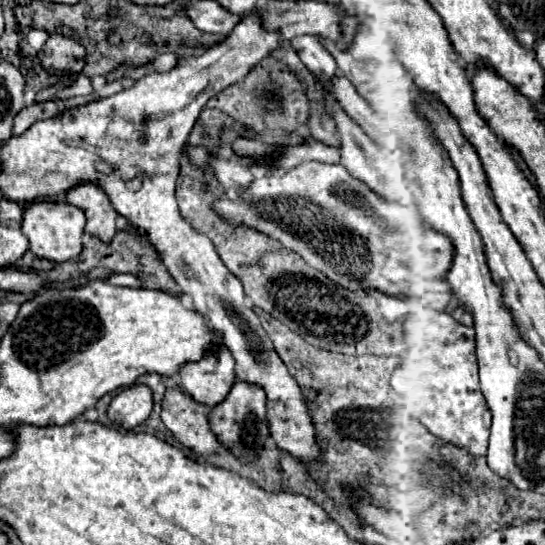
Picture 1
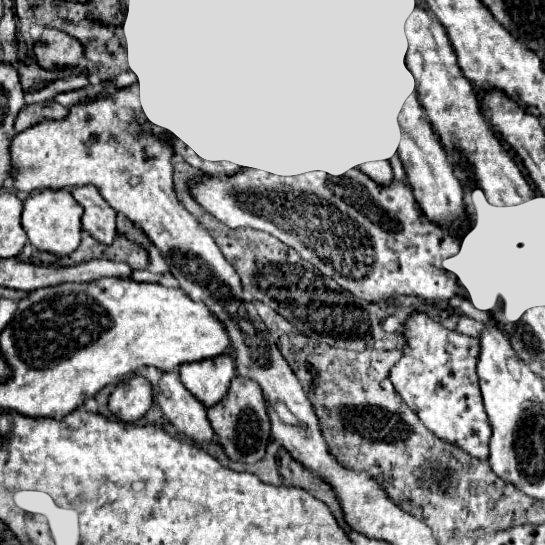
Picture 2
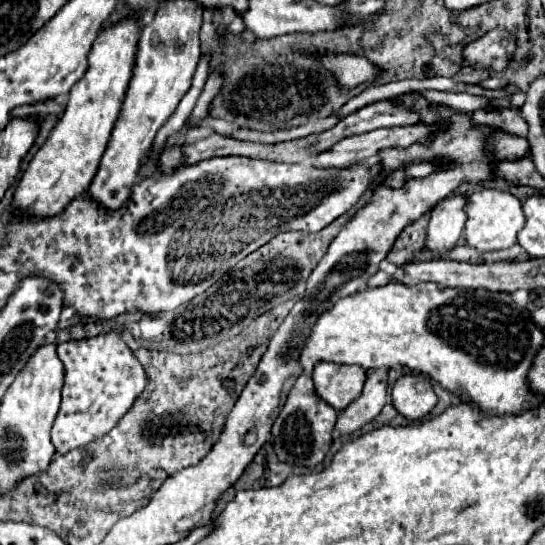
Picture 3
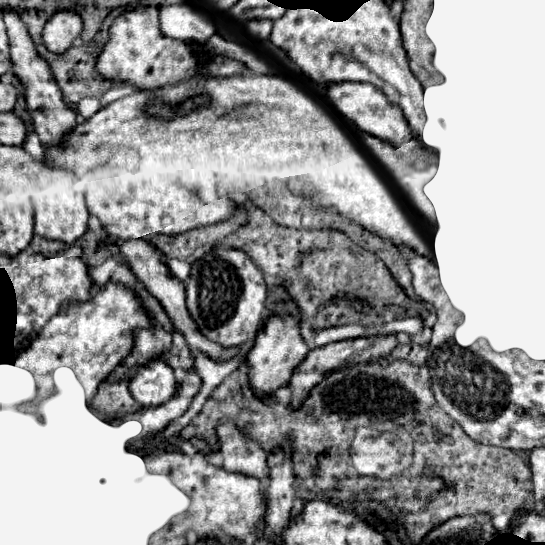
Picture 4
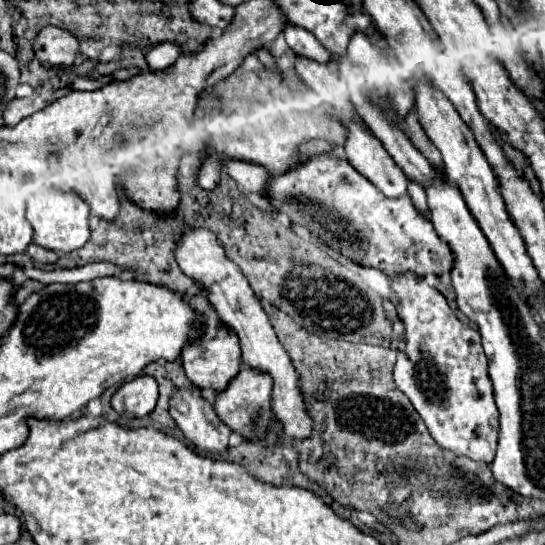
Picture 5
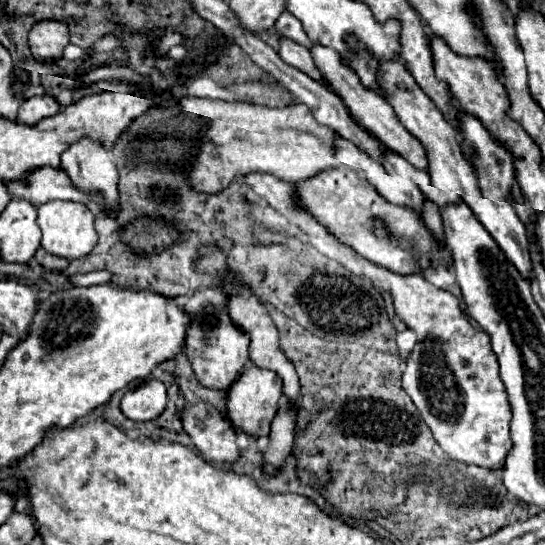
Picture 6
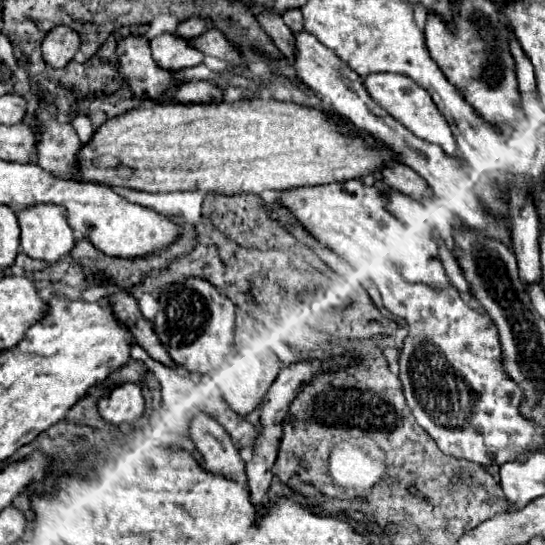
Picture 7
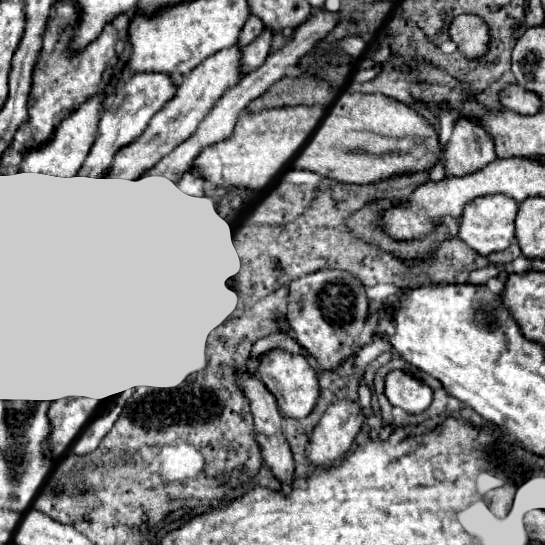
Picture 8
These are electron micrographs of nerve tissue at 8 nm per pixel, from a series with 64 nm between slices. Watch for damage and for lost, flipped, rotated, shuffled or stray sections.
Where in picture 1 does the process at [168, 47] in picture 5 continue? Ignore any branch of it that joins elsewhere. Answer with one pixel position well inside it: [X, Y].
[166, 62]

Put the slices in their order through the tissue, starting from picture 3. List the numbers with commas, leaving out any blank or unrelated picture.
3, 2, 1, 5, 6, 8, 7, 4

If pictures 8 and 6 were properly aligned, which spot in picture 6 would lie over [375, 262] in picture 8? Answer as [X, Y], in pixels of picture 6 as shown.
[174, 272]

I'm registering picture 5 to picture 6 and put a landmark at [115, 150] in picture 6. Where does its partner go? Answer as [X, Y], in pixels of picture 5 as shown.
[96, 151]

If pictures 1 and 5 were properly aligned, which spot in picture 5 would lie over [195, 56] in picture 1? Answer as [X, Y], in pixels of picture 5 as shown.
[189, 51]

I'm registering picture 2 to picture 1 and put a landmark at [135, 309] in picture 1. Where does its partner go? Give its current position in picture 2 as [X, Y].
[135, 302]

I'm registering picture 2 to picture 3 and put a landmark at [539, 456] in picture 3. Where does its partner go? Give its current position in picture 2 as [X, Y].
[5, 456]

